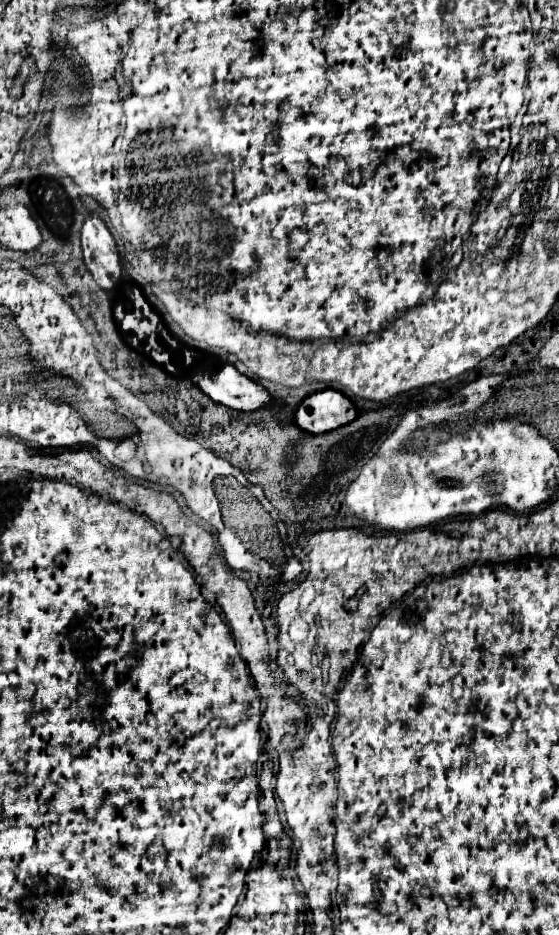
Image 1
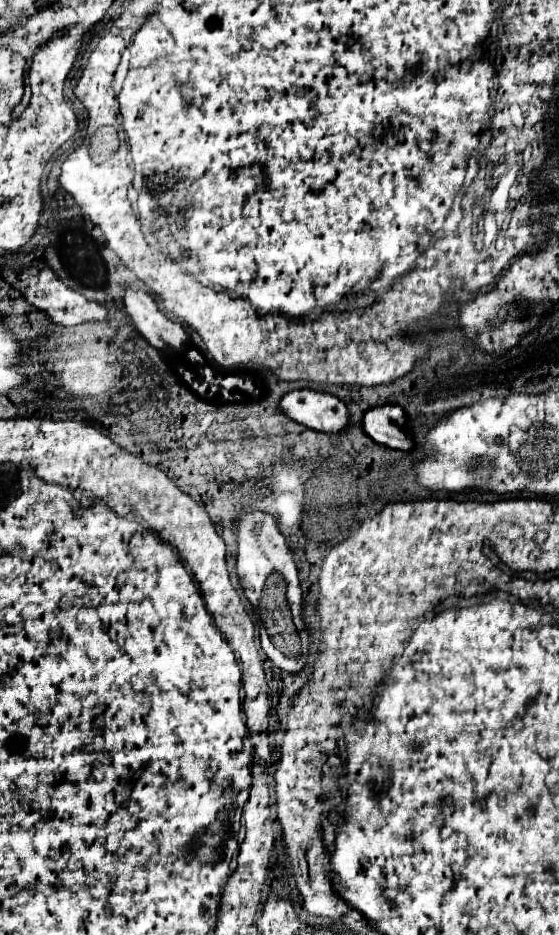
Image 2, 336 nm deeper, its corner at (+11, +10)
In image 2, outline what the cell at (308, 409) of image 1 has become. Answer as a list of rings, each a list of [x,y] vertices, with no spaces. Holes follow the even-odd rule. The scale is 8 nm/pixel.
[[[376,406],[362,416],[364,432],[380,444],[398,450],[412,450],[414,442],[406,432],[406,416],[400,406]]]

